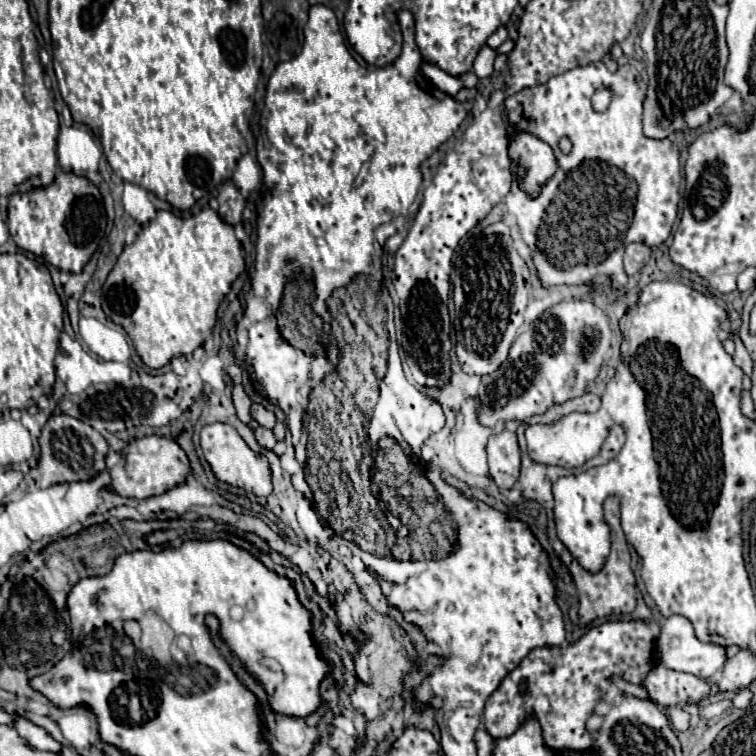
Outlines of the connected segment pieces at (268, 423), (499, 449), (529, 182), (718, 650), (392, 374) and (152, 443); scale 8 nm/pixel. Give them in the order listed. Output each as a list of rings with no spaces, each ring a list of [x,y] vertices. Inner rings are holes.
[[[252,404],[250,412],[252,412],[252,418],[254,418],[262,428],[268,428],[268,430],[274,428],[274,424],[276,424],[276,416],[274,416],[274,412],[266,410],[266,408],[260,406],[260,404]]]
[[[500,432],[488,440],[490,480],[502,490],[510,490],[520,476],[520,448],[514,432]]]
[[[520,132],[516,138],[510,140],[510,158],[518,164],[522,164],[528,174],[522,178],[522,188],[526,188],[526,192],[530,192],[530,196],[538,194],[538,188],[556,172],[556,158],[552,148],[526,134]]]
[[[670,616],[664,620],[662,630],[660,630],[660,638],[658,638],[658,652],[660,652],[662,666],[666,666],[670,670],[694,674],[702,680],[716,678],[726,662],[726,648],[722,648],[718,644],[702,644],[694,636],[694,628],[684,616]]]
[[[388,322],[388,330],[390,330],[390,358],[388,358],[388,374],[384,376],[384,380],[380,382],[379,401],[372,413],[371,419],[366,427],[370,437],[373,455],[380,454],[378,441],[388,436],[398,441],[398,444],[409,456],[418,454],[422,442],[442,430],[444,426],[444,412],[442,412],[442,404],[434,398],[430,398],[428,394],[424,394],[420,388],[416,388],[414,384],[410,384],[402,372],[402,364],[400,364],[400,356],[398,356],[398,344],[396,344],[396,336],[394,336],[394,322]]]
[[[164,436],[136,438],[124,446],[120,456],[122,456],[122,460],[118,462],[118,466],[108,470],[110,488],[118,496],[138,498],[138,500],[150,498],[150,496],[166,492],[172,486],[182,484],[186,480],[186,476],[190,474],[190,464],[188,464],[184,450],[174,440],[168,440]]]

